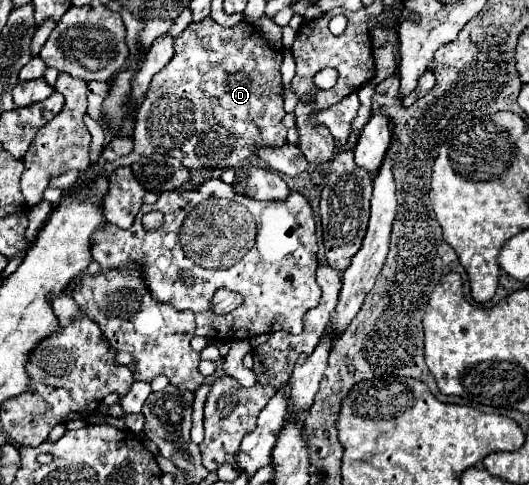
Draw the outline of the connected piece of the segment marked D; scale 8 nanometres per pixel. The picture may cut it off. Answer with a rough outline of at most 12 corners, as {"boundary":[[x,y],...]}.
{"boundary":[[207,17],[137,111],[135,147],[237,169],[287,143],[283,53]]}

